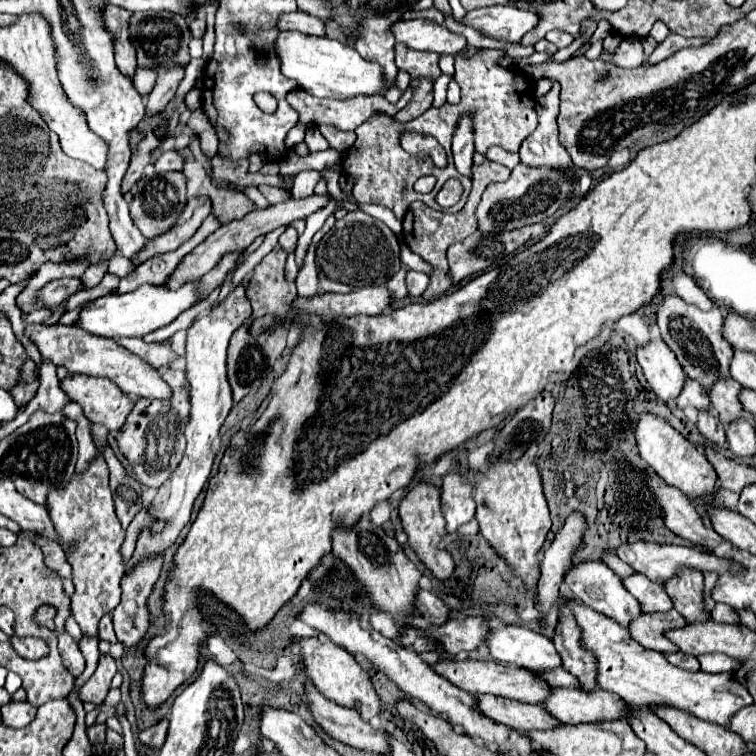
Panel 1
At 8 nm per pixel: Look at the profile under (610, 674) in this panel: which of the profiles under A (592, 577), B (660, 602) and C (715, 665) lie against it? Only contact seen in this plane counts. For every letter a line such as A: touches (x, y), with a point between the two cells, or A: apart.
A: touches (599, 612)
B: apart
C: touches (716, 672)

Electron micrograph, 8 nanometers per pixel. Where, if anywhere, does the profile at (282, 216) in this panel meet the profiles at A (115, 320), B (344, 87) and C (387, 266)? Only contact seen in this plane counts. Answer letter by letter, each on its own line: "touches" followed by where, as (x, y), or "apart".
A: touches (180, 287)
B: apart
C: apart

